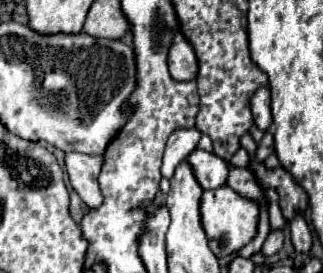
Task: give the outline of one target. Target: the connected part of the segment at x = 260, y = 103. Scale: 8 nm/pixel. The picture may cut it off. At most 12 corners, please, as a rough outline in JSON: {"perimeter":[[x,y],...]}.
{"perimeter":[[269,87],[253,95],[251,111],[255,125],[267,131],[271,117]]}

